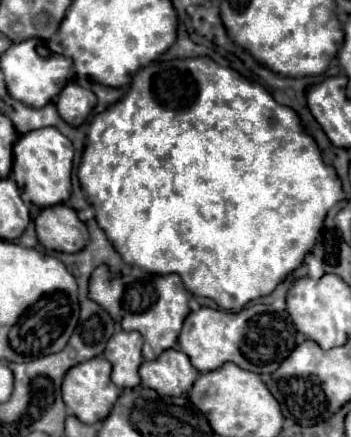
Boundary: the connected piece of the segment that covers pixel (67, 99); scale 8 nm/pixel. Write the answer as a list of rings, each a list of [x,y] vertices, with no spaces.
[[[70,82],[56,98],[56,108],[70,126],[84,124],[94,106],[96,106],[94,92],[78,86],[76,82]]]

